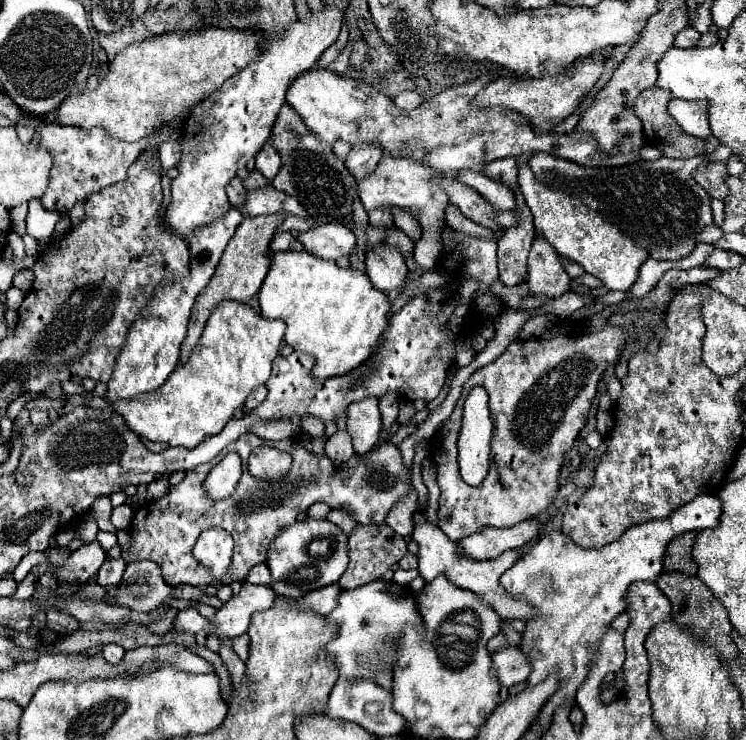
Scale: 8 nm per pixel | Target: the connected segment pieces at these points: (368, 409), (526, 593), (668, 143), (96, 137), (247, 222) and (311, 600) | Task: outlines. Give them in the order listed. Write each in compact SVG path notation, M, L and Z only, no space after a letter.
M366 397L348 409L348 433L352 435L356 455L366 455L380 441L382 417L378 399Z
M698 495L694 501L678 509L674 517L666 521L648 521L646 525L630 527L618 541L600 549L578 547L570 537L560 531L552 531L524 553L524 557L502 575L502 587L508 593L526 597L538 607L540 617L526 623L520 649L528 653L532 673L528 683L542 683L550 671L558 671L560 689L546 703L540 723L552 719L558 705L574 701L578 685L586 679L588 663L592 659L592 643L600 639L606 627L616 615L628 607L628 589L636 581L656 581L662 571L662 559L670 539L686 531L704 531L718 525L722 505L714 495Z
M650 87L646 91L642 91L636 99L636 115L638 119L642 121L644 125L644 135L646 135L646 143L652 145L652 147L658 147L666 157L672 157L672 159L688 159L688 157L696 157L704 151L704 141L702 139L696 139L688 133L684 133L676 121L670 117L668 113L668 103L672 99L672 93L666 91L666 89L658 89L658 87Z
M36 117L36 131L40 131L42 145L50 149L54 157L54 167L50 171L50 185L46 193L40 197L40 203L46 211L70 213L76 203L86 203L90 195L102 191L104 187L116 185L126 179L128 167L136 161L136 157L152 143L164 141L170 133L168 127L162 127L156 137L146 137L136 143L128 143L122 139L112 137L100 127L94 129L80 129L80 127L62 127L56 123L42 123Z
M272 213L272 215L260 215L260 217L254 217L254 219L244 219L234 237L230 239L210 283L202 289L202 293L196 297L196 303L192 307L192 317L190 317L190 323L188 323L188 337L184 339L182 343L182 351L180 351L180 363L188 361L192 349L196 347L196 343L200 341L202 337L202 331L206 327L206 321L212 313L212 309L216 307L216 303L224 301L224 299L234 299L234 301L240 301L240 303L248 303L258 291L260 291L260 285L264 281L264 277L268 275L268 269L270 269L270 257L268 257L268 245L278 229L278 225L286 219L284 213Z
M334 583L334 585L328 585L326 589L322 589L322 591L306 593L306 597L296 599L296 601L298 601L298 605L310 607L310 609L314 609L320 615L330 615L330 611L338 603L338 595L340 593L342 593L342 587L338 583Z

